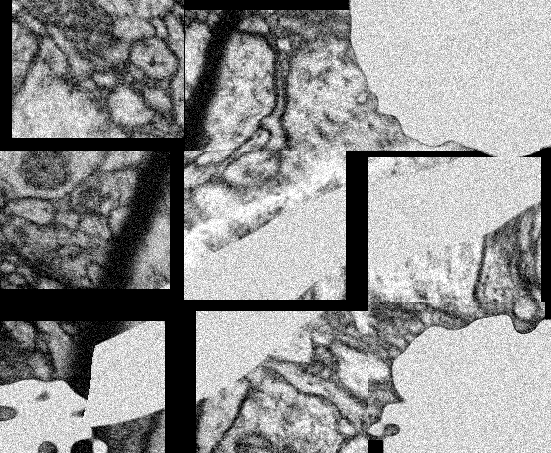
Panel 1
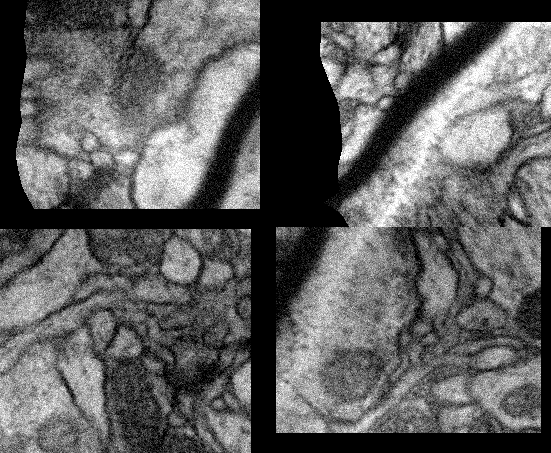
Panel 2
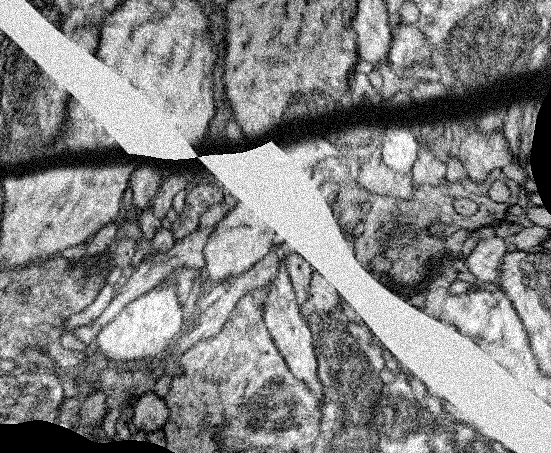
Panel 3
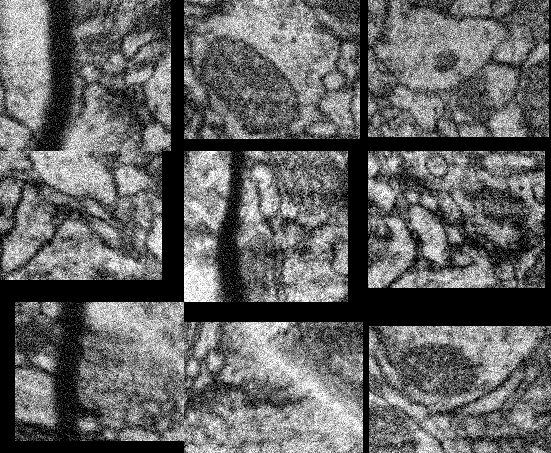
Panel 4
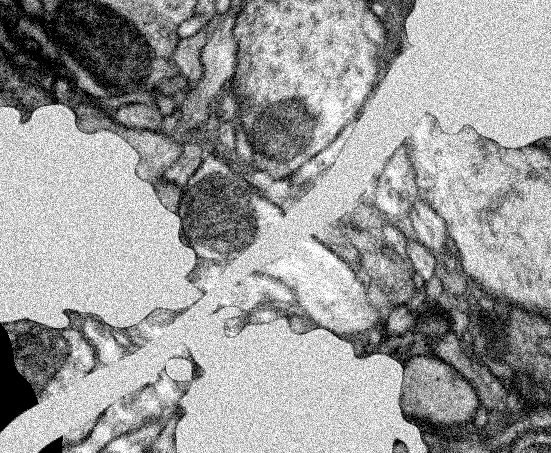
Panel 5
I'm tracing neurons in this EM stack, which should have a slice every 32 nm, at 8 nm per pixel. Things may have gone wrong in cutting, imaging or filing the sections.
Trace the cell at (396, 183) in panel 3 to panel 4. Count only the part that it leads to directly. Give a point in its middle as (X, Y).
(496, 164)

